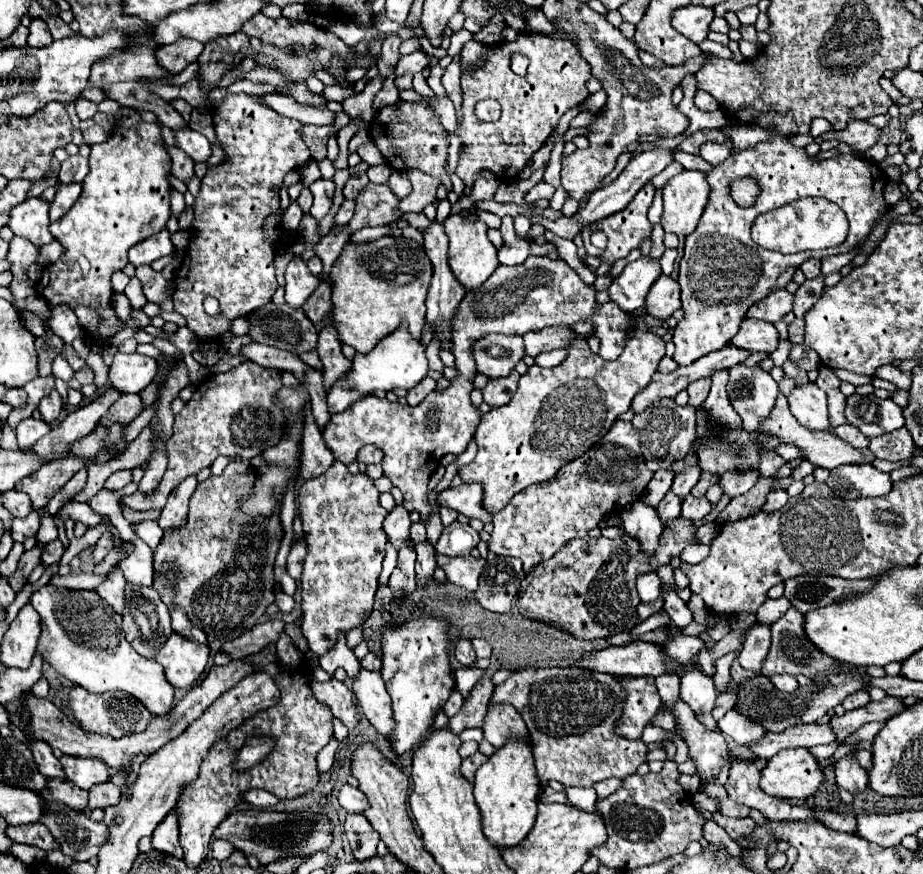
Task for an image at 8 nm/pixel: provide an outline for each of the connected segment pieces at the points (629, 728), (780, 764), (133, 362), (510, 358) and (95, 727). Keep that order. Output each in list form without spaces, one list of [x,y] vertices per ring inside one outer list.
[[[627,676],[627,678],[619,678],[619,682],[627,690],[627,700],[615,732],[629,740],[637,740],[641,738],[643,728],[651,722],[651,718],[661,708],[661,698],[655,688],[655,678]]]
[[[807,748],[783,750],[767,760],[759,786],[777,798],[803,800],[813,796],[823,782],[823,772]]]
[[[117,352],[109,368],[109,386],[121,394],[139,394],[157,374],[157,362],[141,354]]]
[[[489,334],[477,340],[473,346],[475,346],[473,354],[475,354],[477,370],[487,374],[489,378],[509,376],[515,364],[525,356],[521,336]]]
[[[75,686],[69,694],[69,704],[71,704],[75,720],[81,724],[83,730],[97,732],[97,734],[103,734],[103,736],[113,736],[113,738],[143,732],[153,718],[151,712],[147,712],[147,708],[143,708],[143,704],[139,704],[139,700],[135,700],[133,696],[127,696],[125,692],[89,694],[87,690]]]

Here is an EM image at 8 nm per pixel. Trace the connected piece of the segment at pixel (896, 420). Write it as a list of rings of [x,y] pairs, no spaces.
[[[875,394],[847,396],[845,418],[867,438],[893,432],[905,424],[901,408],[893,400],[881,400]]]

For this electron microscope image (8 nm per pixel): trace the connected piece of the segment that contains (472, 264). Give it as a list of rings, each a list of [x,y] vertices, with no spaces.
[[[451,214],[445,222],[445,234],[449,236],[449,266],[455,274],[455,278],[467,288],[473,290],[477,286],[481,286],[499,266],[497,260],[497,250],[495,246],[489,242],[487,238],[487,224],[481,220],[469,220],[461,214]]]

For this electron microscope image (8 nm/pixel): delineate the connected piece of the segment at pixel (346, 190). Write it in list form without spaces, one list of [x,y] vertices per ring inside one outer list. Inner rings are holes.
[[[365,172],[351,174],[349,180],[347,180],[345,186],[343,186],[343,196],[345,196],[347,200],[355,200],[357,194],[359,194],[367,184],[369,184],[369,180],[367,180],[367,174],[365,174]]]

